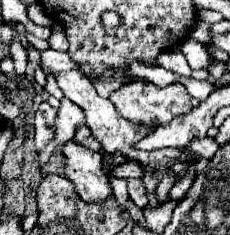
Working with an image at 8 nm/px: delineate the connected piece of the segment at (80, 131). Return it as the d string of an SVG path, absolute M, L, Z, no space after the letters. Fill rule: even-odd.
M80 125L78 129L76 129L76 135L74 135L74 139L72 139L74 143L78 143L78 145L82 145L82 147L86 147L86 149L92 149L92 151L102 151L102 145L94 139L94 135L90 133L90 129L86 127L86 125Z

